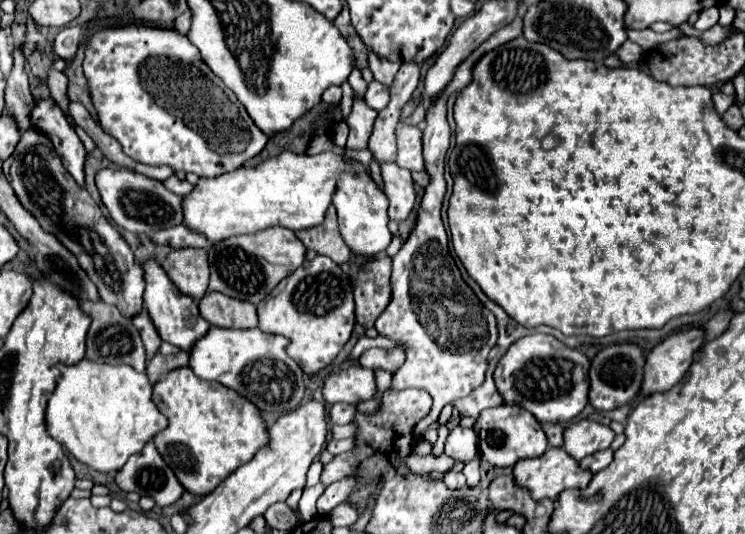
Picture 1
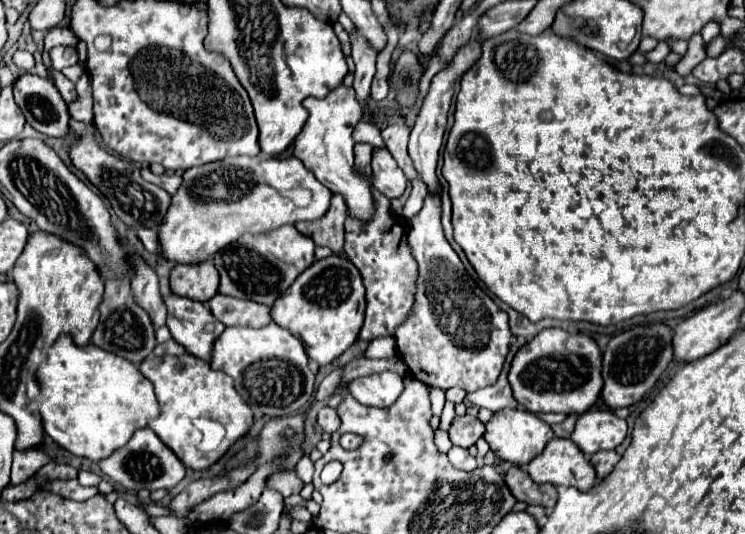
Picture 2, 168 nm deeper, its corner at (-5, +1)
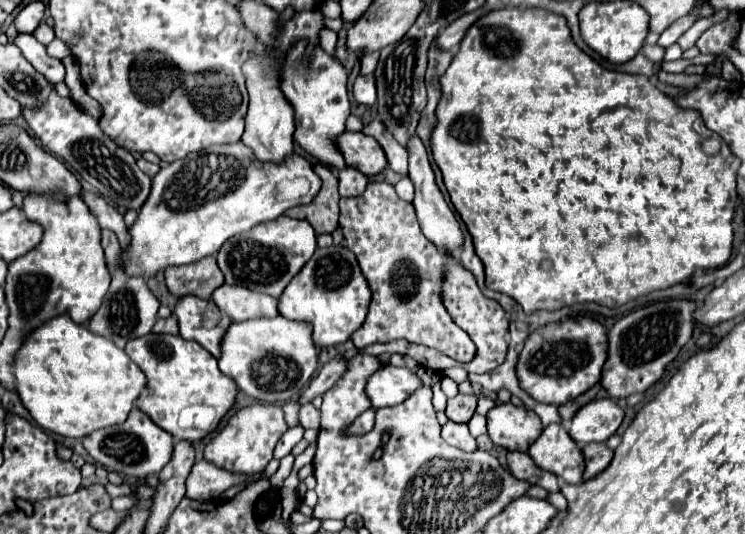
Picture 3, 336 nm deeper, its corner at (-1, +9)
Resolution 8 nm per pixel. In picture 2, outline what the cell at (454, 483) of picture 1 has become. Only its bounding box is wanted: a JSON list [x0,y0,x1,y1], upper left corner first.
[449,446,477,470]

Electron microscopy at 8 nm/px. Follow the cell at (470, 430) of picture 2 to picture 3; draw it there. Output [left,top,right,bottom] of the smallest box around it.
[447,394,477,424]

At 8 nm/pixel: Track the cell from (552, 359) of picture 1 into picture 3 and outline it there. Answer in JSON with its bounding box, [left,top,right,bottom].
[517,318,607,406]

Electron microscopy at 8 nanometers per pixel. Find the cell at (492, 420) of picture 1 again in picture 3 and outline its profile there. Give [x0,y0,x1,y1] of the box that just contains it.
[487,402,543,452]

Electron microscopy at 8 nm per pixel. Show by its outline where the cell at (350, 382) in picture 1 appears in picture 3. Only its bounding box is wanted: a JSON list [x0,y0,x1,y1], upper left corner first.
[365,364,421,408]

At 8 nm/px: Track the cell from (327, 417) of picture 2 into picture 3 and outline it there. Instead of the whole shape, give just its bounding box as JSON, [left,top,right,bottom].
[299,402,321,428]

